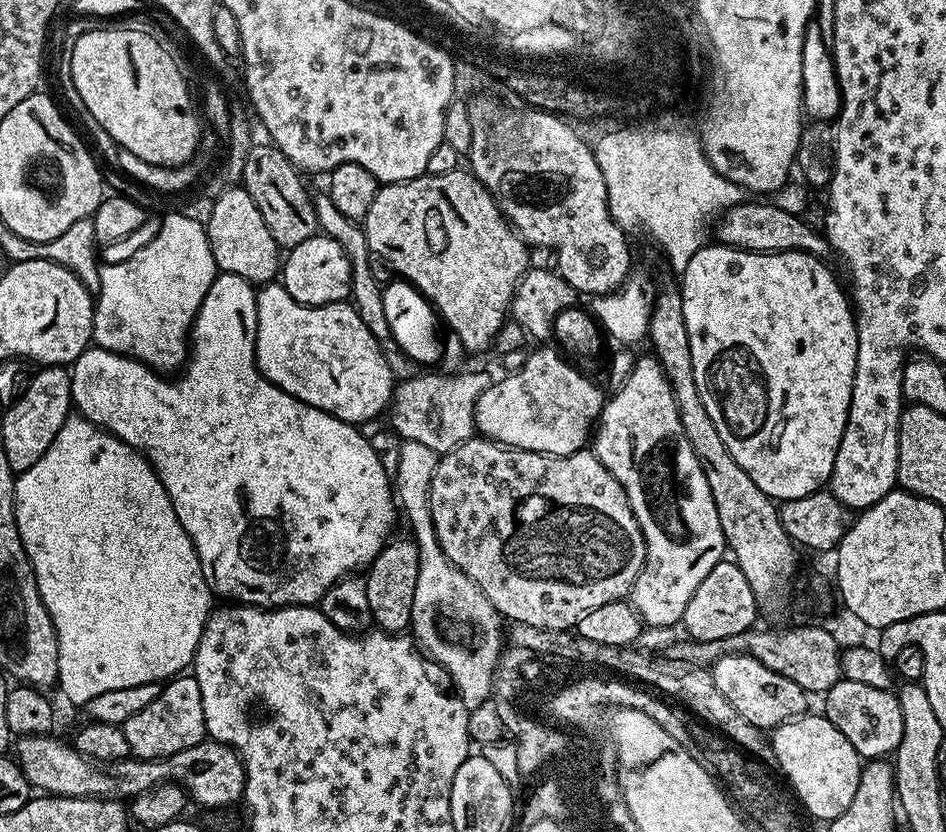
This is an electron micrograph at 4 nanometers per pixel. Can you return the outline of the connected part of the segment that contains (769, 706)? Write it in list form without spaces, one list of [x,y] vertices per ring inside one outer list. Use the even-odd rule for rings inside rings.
[[[739,652],[718,658],[711,665],[710,677],[723,698],[758,730],[774,730],[779,724],[785,724],[787,720],[794,720],[809,711],[809,693],[804,692],[798,682],[790,682],[790,678],[774,674],[770,666],[762,666],[762,662],[753,656]]]

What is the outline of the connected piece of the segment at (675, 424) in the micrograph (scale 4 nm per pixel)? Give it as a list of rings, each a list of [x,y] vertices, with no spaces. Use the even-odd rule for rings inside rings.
[[[645,354],[641,360],[639,357],[628,372],[628,377],[617,388],[620,389],[613,396],[609,395],[605,399],[604,407],[600,410],[600,418],[594,428],[594,444],[596,440],[594,451],[602,462],[602,466],[606,466],[606,470],[610,470],[610,474],[614,474],[614,478],[618,478],[622,490],[626,490],[630,510],[634,510],[634,518],[638,518],[638,526],[642,530],[644,541],[648,544],[644,565],[630,593],[630,603],[647,627],[649,624],[652,628],[668,628],[671,624],[679,625],[681,623],[686,606],[689,605],[690,598],[694,596],[698,586],[702,585],[702,580],[710,574],[710,570],[714,569],[717,563],[725,559],[726,545],[722,534],[722,522],[718,522],[718,506],[714,506],[714,494],[710,494],[710,485],[706,483],[706,474],[702,474],[702,462],[698,462],[698,454],[694,454],[694,446],[690,446],[690,438],[686,438],[686,430],[682,428],[682,418],[678,418],[678,406],[674,402],[672,387],[669,386],[666,374],[655,356]]]

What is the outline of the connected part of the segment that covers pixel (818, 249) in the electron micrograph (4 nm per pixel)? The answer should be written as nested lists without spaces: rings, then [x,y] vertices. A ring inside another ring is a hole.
[[[743,202],[725,211],[715,221],[715,239],[729,248],[742,248],[746,252],[809,252],[812,256],[827,257],[830,252],[827,239],[817,229],[816,233],[806,220],[803,215],[788,214],[774,202]]]

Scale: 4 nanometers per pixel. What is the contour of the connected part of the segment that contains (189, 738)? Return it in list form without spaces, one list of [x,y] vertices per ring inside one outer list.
[[[181,674],[161,687],[158,698],[150,706],[138,710],[134,718],[123,724],[128,751],[138,760],[167,760],[206,739],[206,718],[202,714],[202,690],[198,690],[195,675]]]

